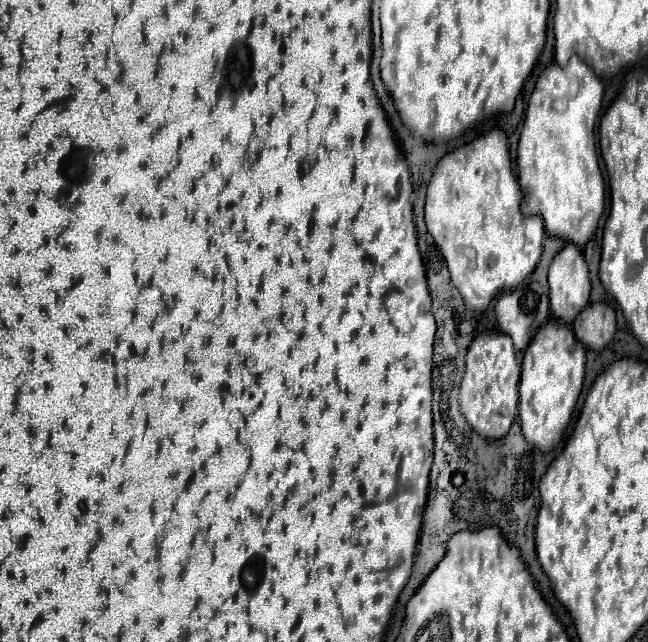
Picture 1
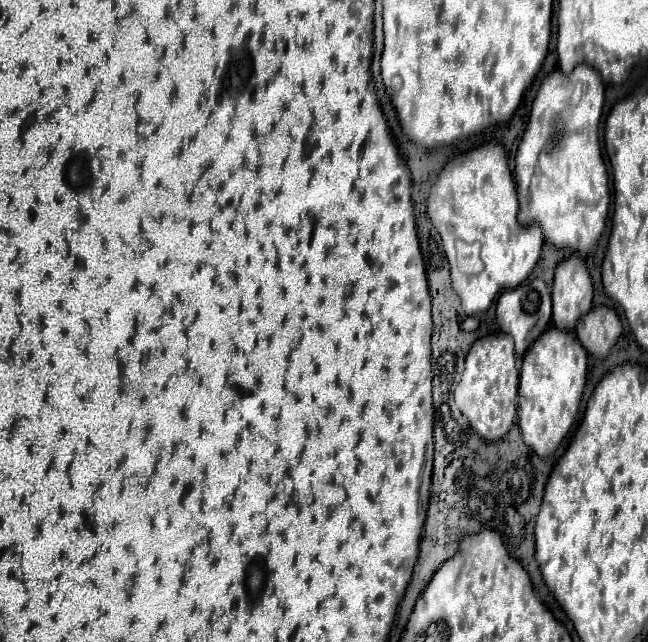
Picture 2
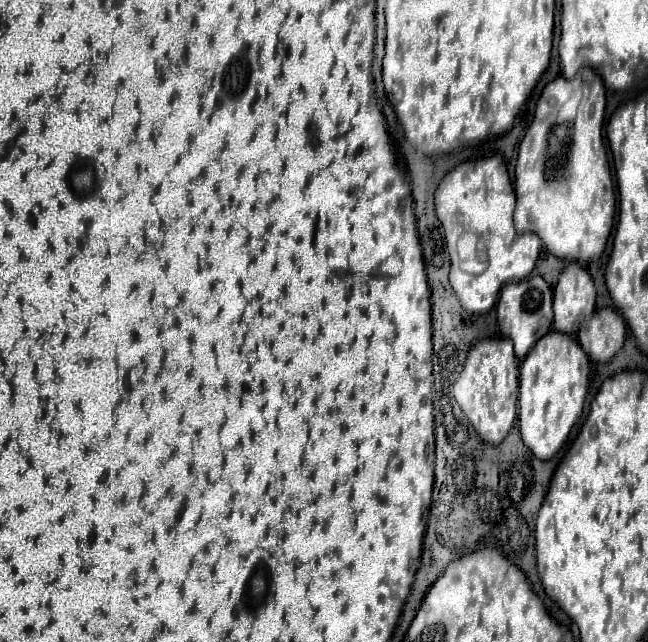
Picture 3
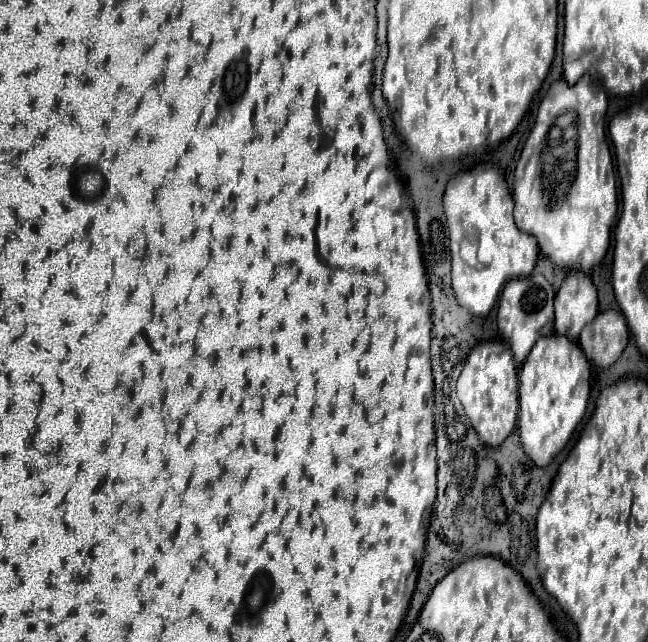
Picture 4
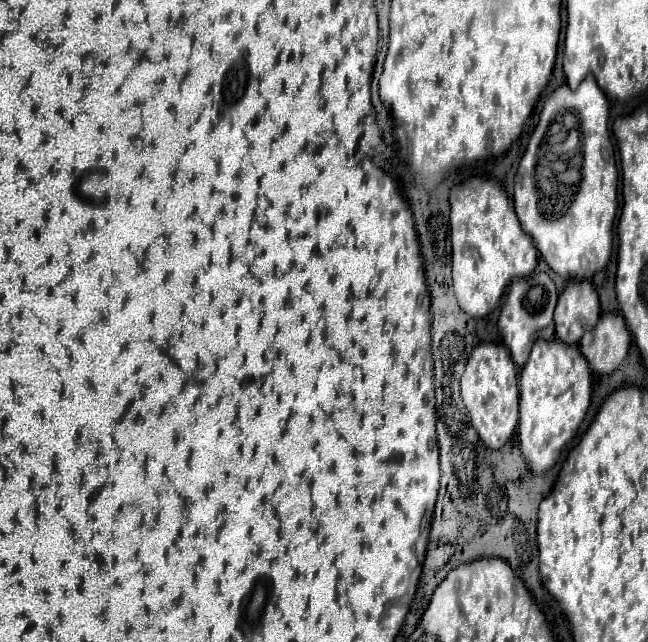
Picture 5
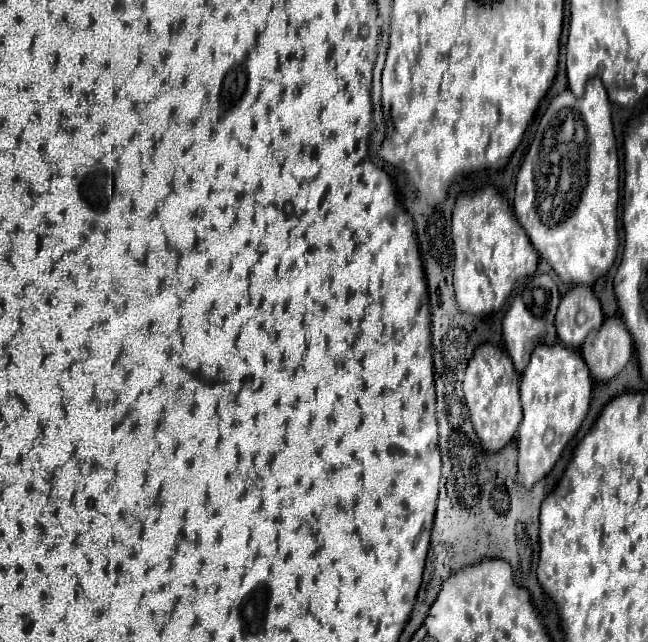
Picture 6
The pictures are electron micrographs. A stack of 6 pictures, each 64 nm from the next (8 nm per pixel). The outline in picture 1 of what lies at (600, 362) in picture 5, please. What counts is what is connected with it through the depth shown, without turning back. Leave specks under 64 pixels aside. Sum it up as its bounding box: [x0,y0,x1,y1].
[572,302,616,350]

